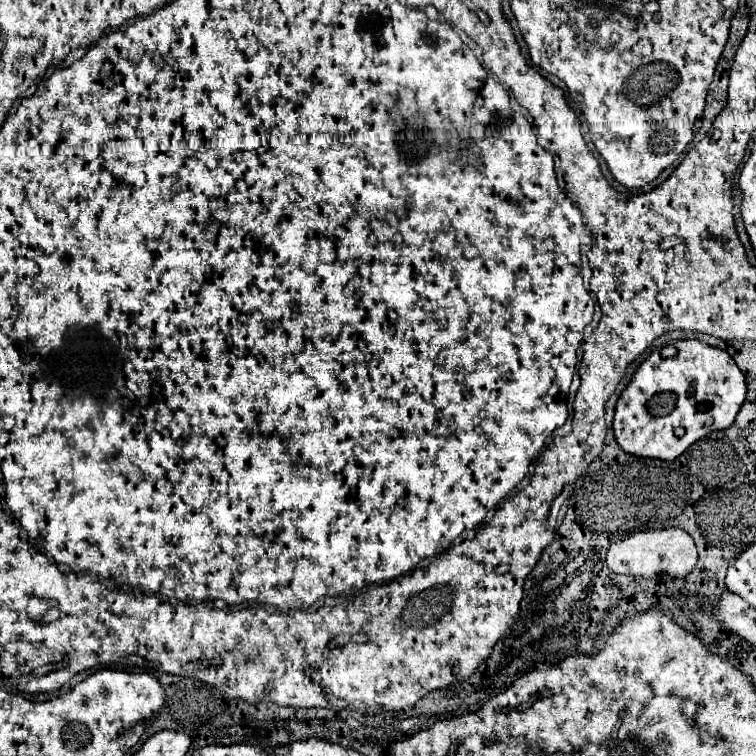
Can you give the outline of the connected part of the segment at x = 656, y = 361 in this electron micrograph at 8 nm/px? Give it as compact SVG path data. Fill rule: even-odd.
M676 340L678 354L674 358L662 358L658 350L654 350L634 372L632 380L620 394L614 412L614 436L620 448L628 454L636 454L642 458L658 458L658 460L674 460L678 458L690 444L704 438L714 430L728 428L742 402L746 398L746 382L744 374L736 366L736 362L720 348L708 346L700 340Z

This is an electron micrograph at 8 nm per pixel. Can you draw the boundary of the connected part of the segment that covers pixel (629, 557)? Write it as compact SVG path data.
M680 528L668 530L646 530L632 534L620 542L614 542L608 548L606 564L612 572L634 576L634 578L654 578L660 574L668 574L670 578L684 578L692 572L698 562L698 550L692 536Z

